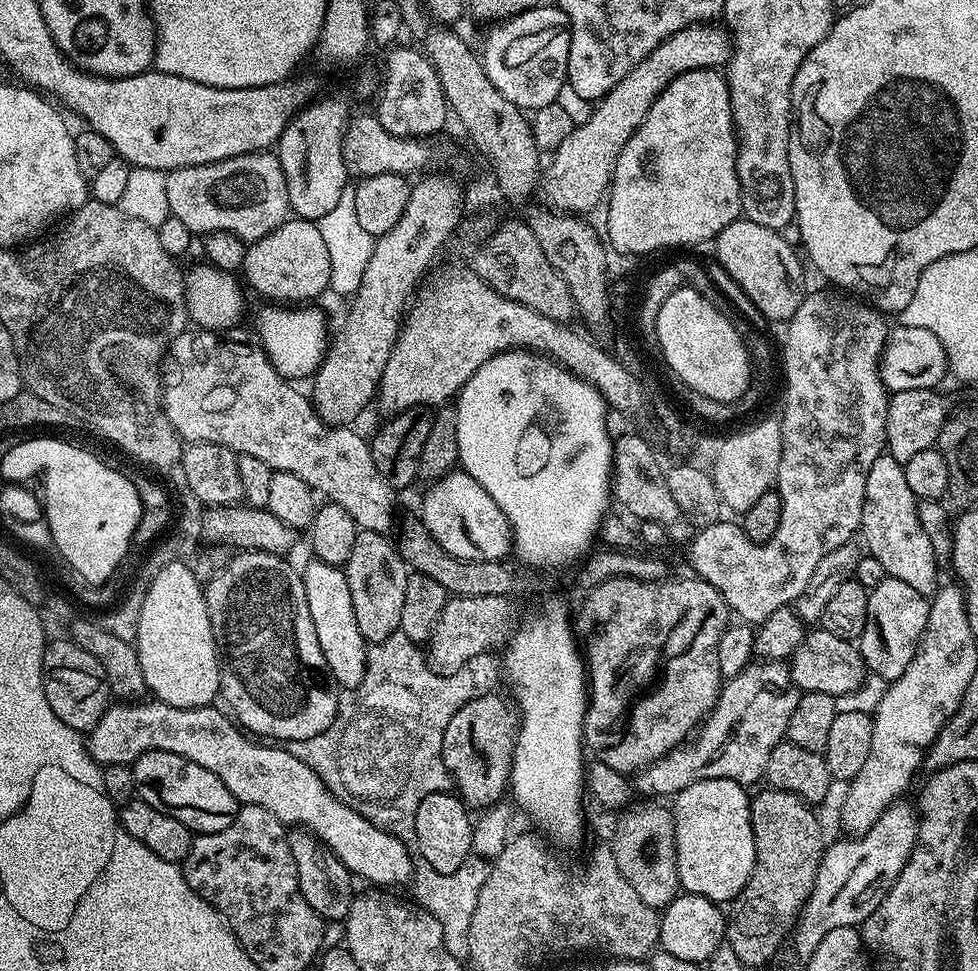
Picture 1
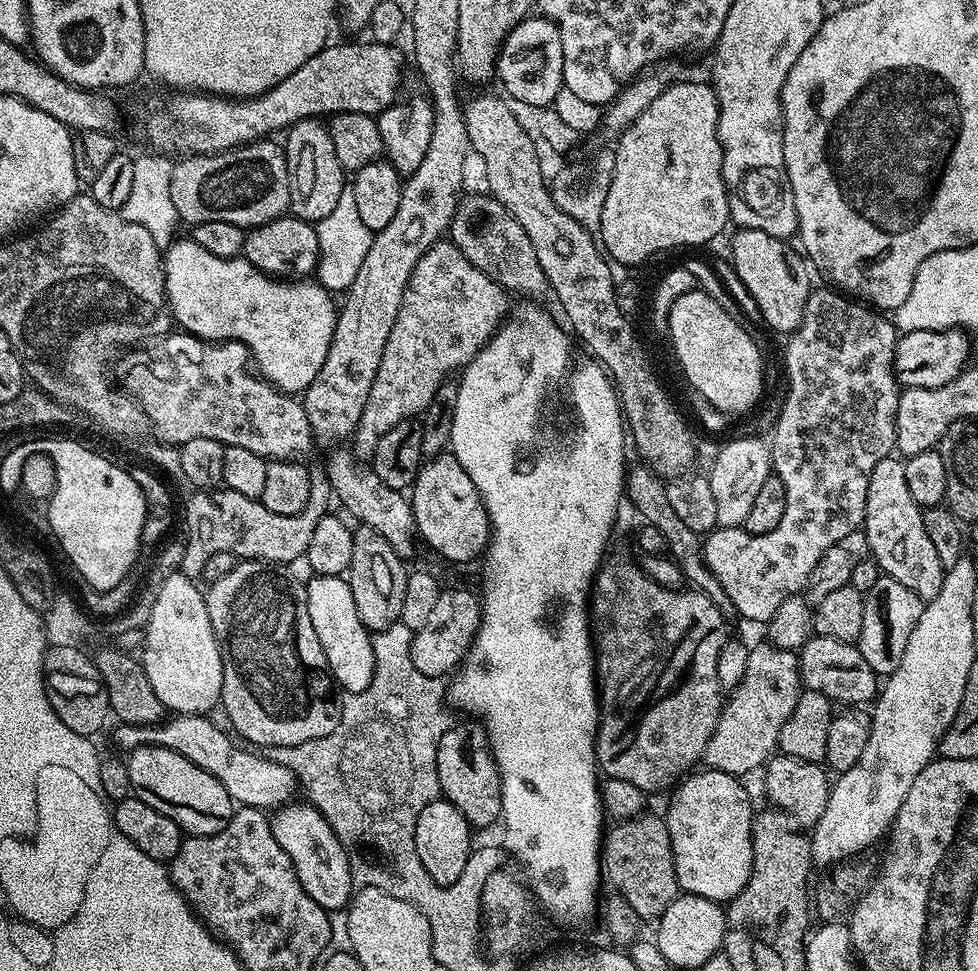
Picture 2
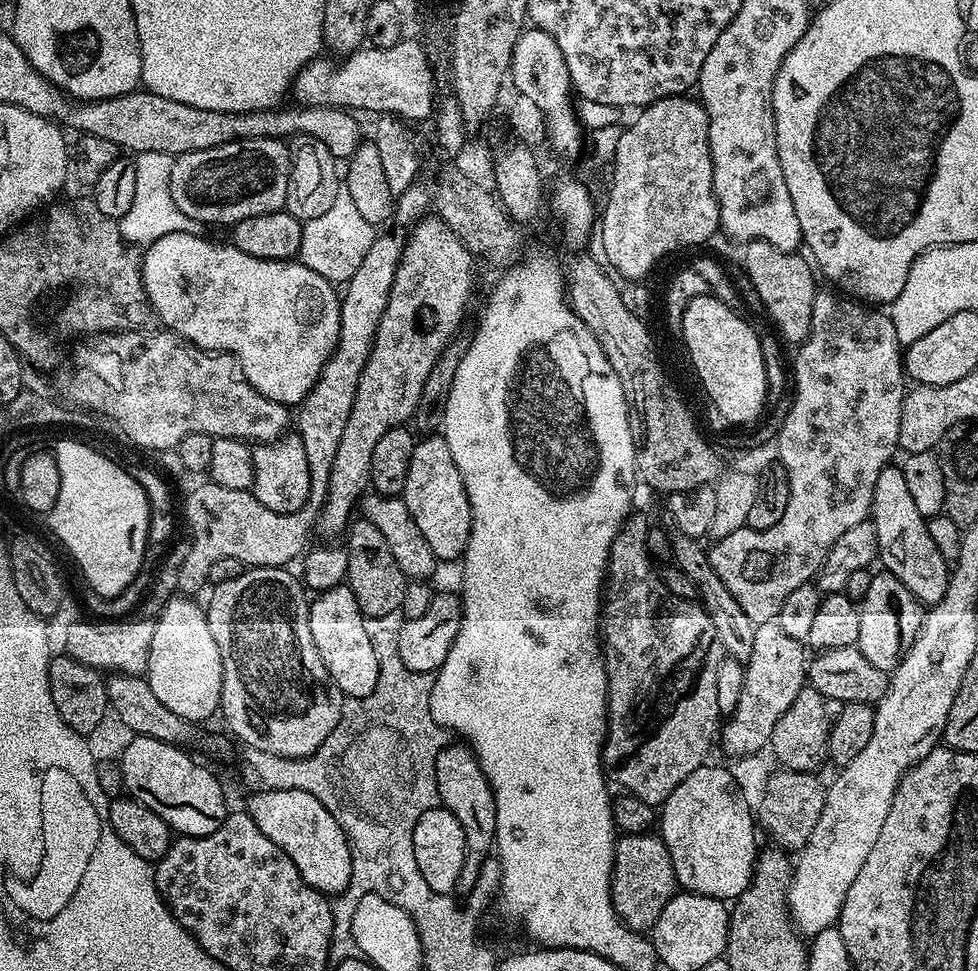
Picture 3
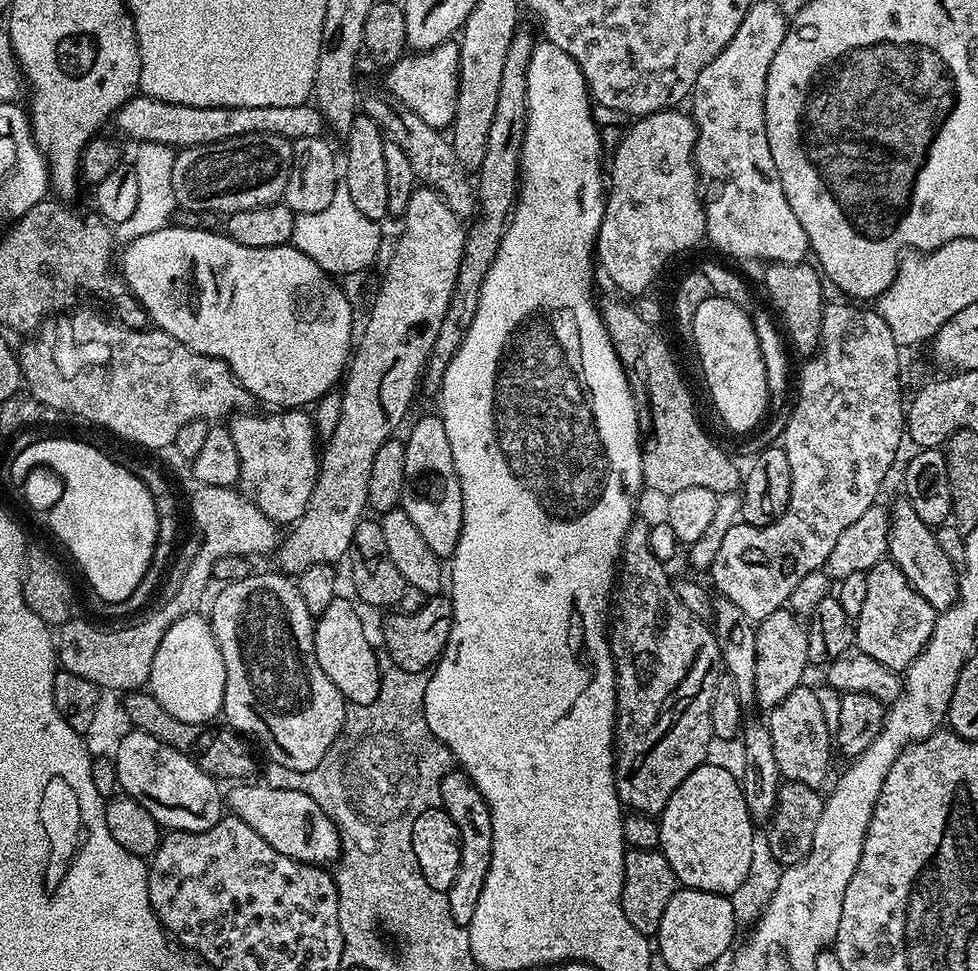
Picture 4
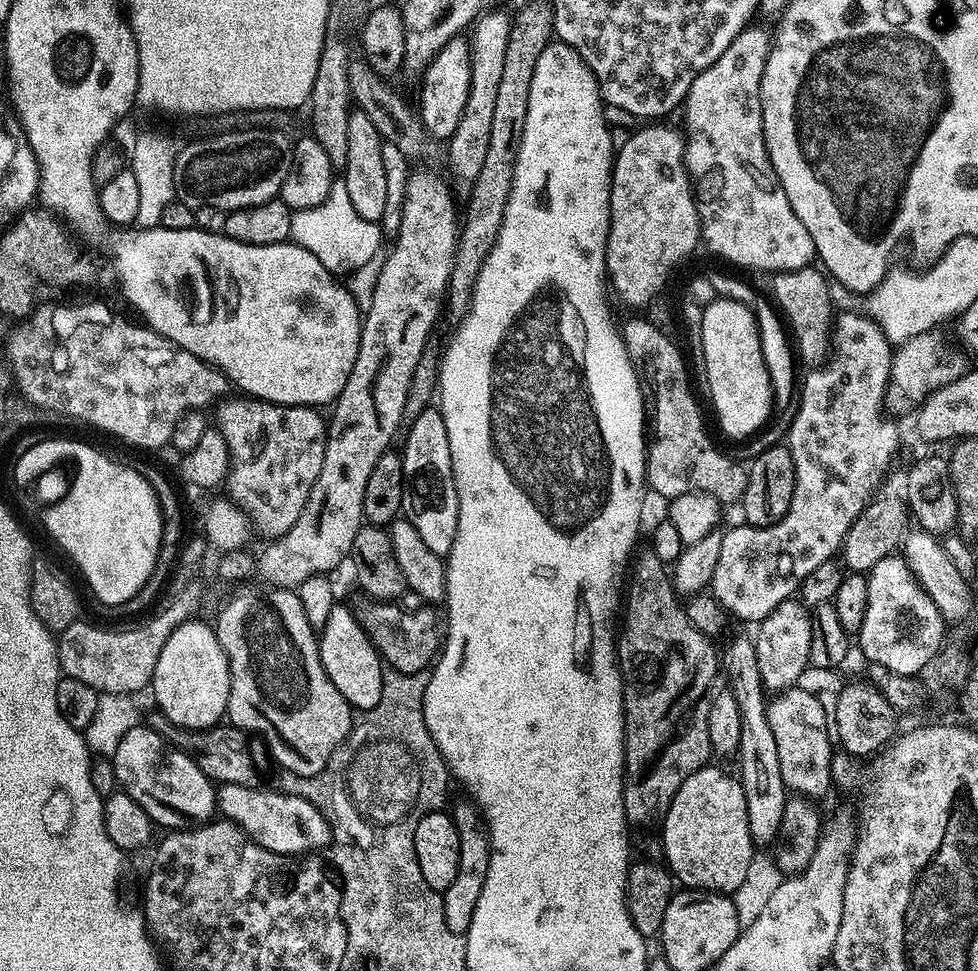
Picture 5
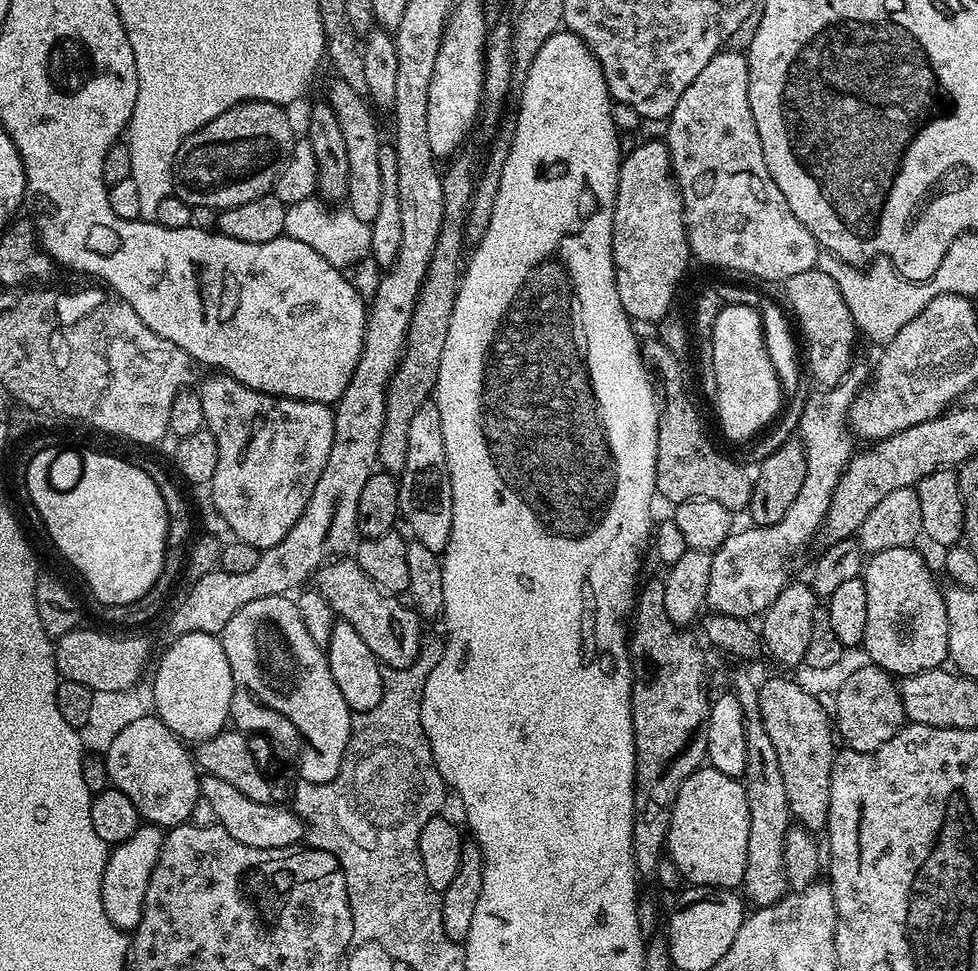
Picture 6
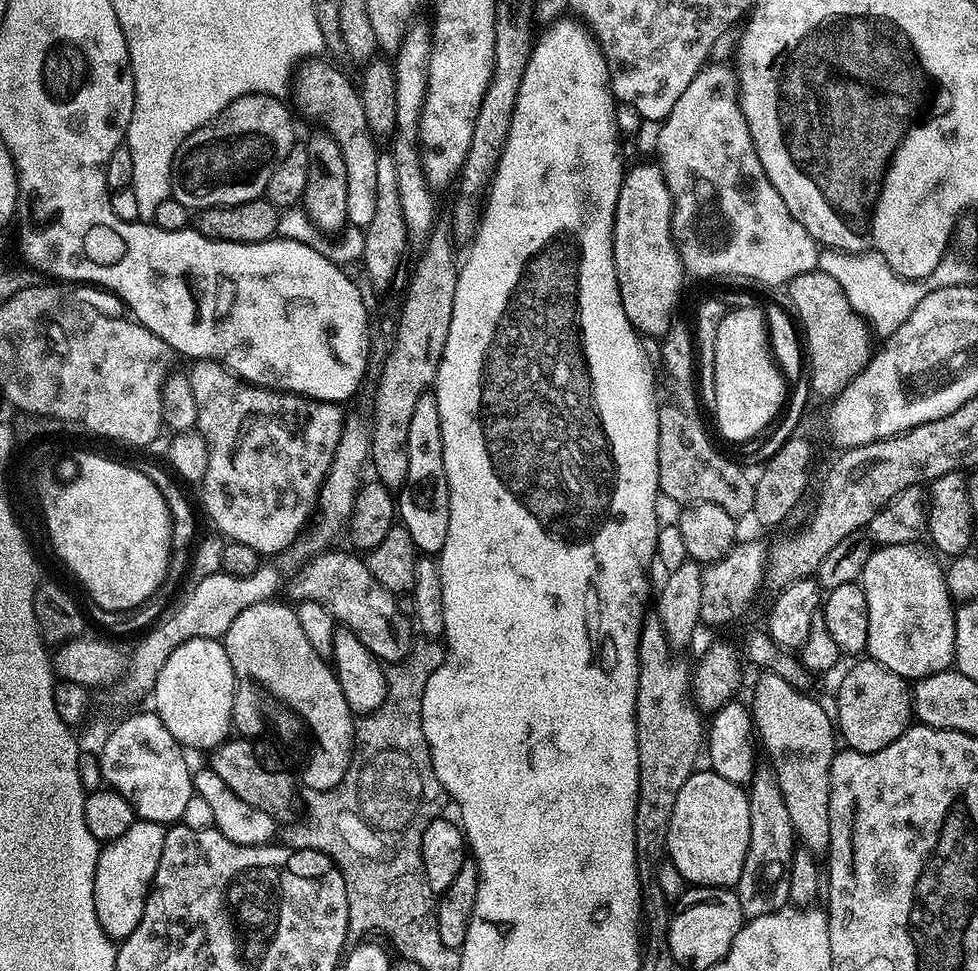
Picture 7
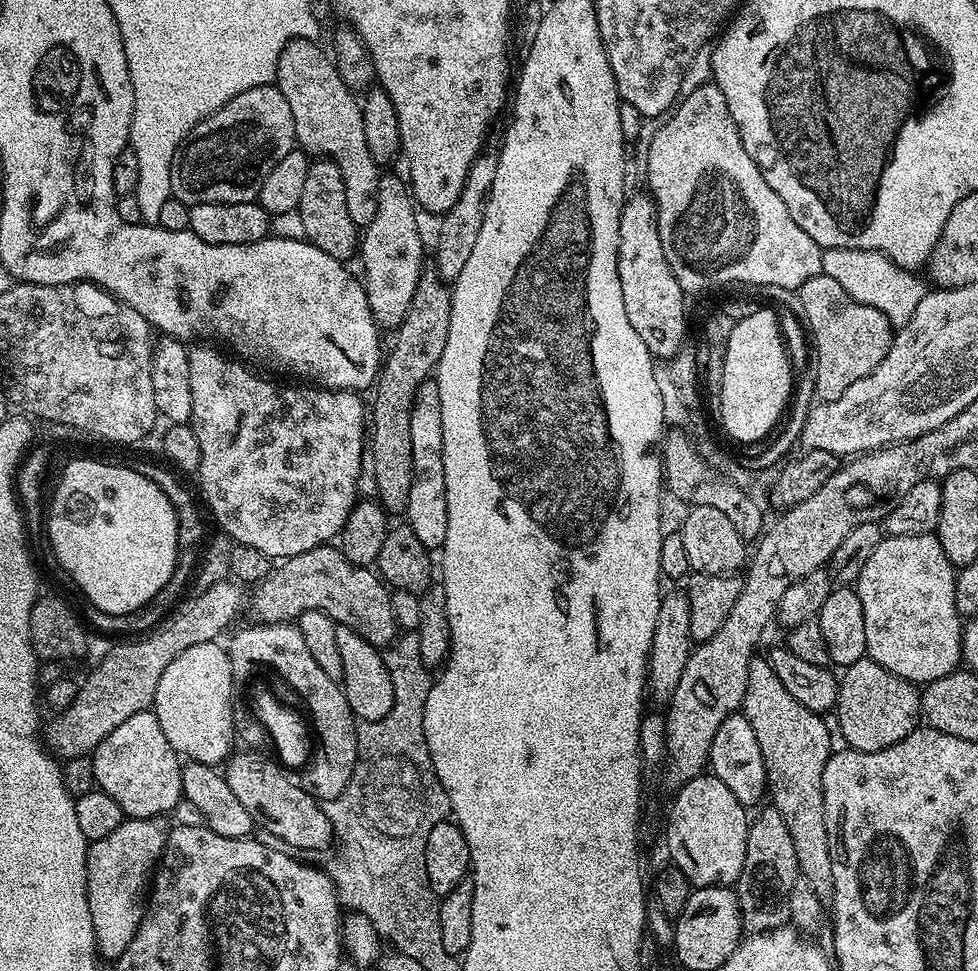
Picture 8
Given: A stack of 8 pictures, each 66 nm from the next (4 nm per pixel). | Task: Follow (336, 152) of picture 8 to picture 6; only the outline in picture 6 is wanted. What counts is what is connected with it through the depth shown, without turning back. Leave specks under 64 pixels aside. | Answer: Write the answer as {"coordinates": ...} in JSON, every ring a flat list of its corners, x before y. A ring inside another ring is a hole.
{"coordinates":[[336,78,333,81,328,88,326,103,341,127,342,139,346,142,346,158,350,158,346,207,354,214,354,218,372,225,382,203,382,174,378,170,382,137,376,129,376,120,372,117,374,112,369,101,361,93,350,90,350,86,346,86,344,80]]}

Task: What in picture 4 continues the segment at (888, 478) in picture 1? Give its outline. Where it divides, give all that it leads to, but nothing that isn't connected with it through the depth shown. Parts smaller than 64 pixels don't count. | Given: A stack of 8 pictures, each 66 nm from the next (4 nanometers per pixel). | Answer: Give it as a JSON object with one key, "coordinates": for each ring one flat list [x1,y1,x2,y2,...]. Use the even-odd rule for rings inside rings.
{"coordinates":[[900,498,896,505,890,508,892,514,892,529,888,539,888,556,893,564,897,564,902,574,930,602,937,613,944,612,955,604,960,596,960,577,958,569,942,554,942,546,938,546,935,531,914,514,914,506,906,498]]}

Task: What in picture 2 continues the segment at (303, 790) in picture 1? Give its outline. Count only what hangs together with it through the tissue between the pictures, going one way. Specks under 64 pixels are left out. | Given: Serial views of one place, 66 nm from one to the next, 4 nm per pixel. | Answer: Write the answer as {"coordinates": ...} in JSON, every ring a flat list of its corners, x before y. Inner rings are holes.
{"coordinates":[[176,714,157,725,120,724,117,727,116,744,124,748,123,750,141,748,147,744,157,744,166,750,174,750,182,754,182,758,190,758,190,762,206,770,206,774,214,774,214,778,218,778,218,782,226,786,226,794,230,794,232,801,246,808,275,810,295,797,292,795,298,792,298,785,293,772,286,770,286,766,268,759,267,755,259,751,249,750,247,747,239,748,231,735,228,737,214,721,208,719,212,718,204,714]]}

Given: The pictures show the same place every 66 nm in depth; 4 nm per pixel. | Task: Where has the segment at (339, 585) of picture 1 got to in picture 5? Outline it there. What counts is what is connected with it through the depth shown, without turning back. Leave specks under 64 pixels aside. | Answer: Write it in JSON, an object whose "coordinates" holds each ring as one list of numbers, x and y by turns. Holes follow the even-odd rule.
{"coordinates":[[338,606,330,610,330,618,324,628,319,629,320,661,338,694,346,698,346,702,357,713,368,712,378,706,378,698,382,698,382,682,384,681,385,663,381,653,376,651,372,640,368,637,365,625,356,621,350,609]]}

